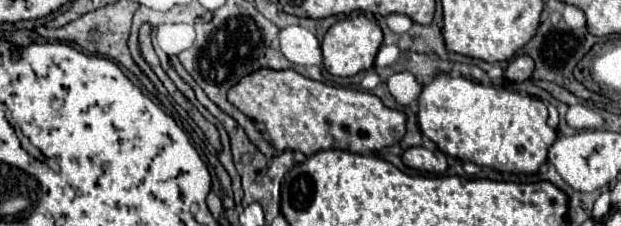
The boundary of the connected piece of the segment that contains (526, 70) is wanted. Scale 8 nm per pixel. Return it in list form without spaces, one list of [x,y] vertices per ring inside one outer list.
[[[519,55],[505,69],[505,77],[509,81],[513,81],[513,83],[523,83],[523,81],[527,81],[531,77],[533,67],[535,67],[535,63],[533,63],[533,59],[529,55]]]

